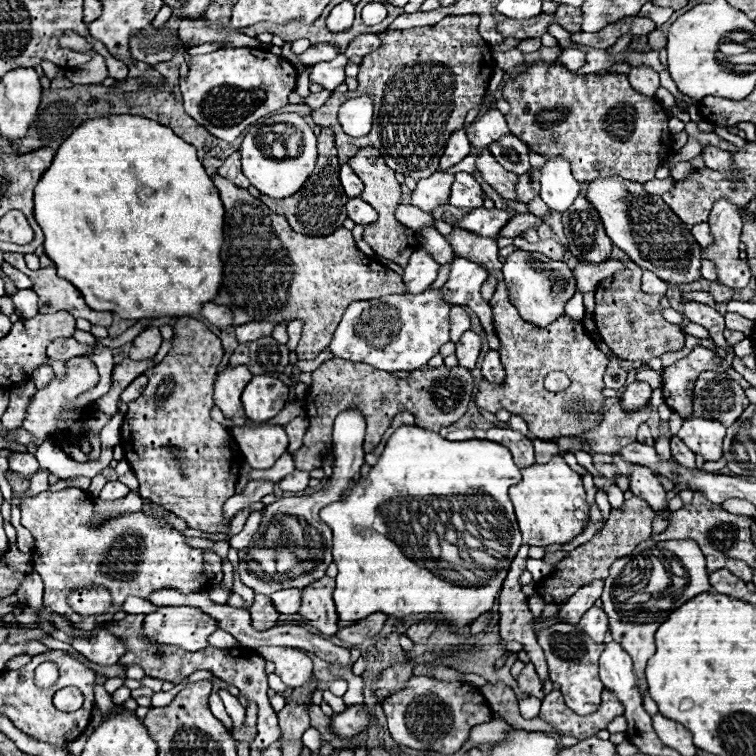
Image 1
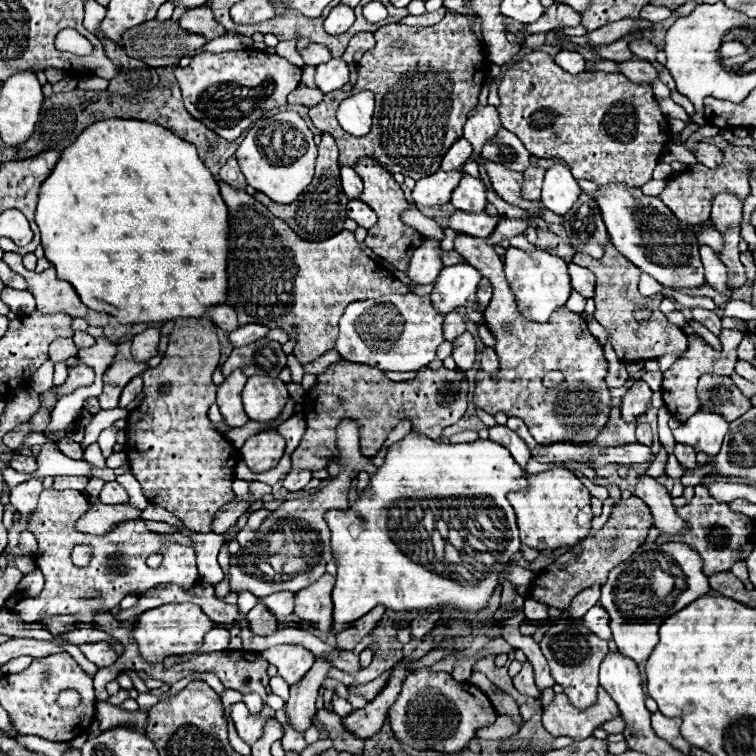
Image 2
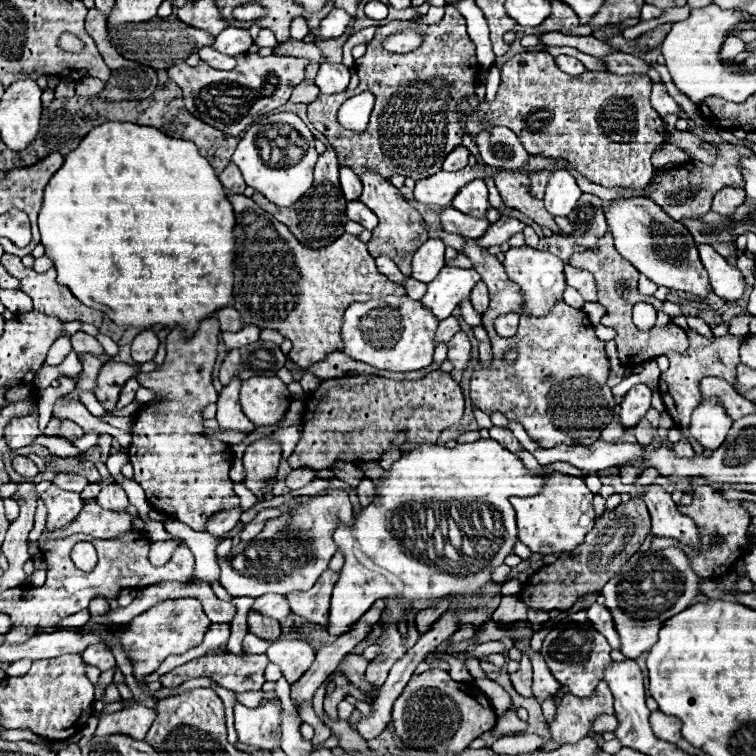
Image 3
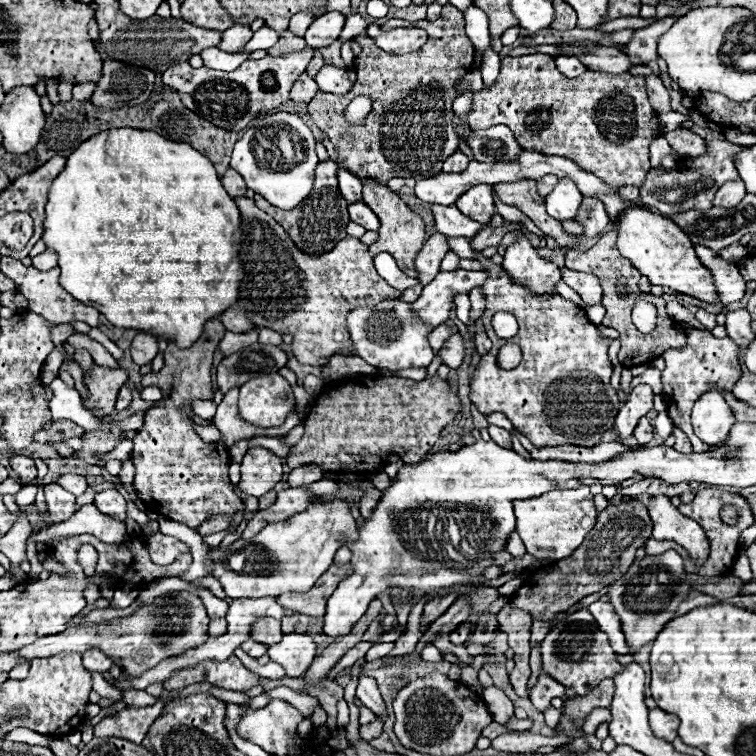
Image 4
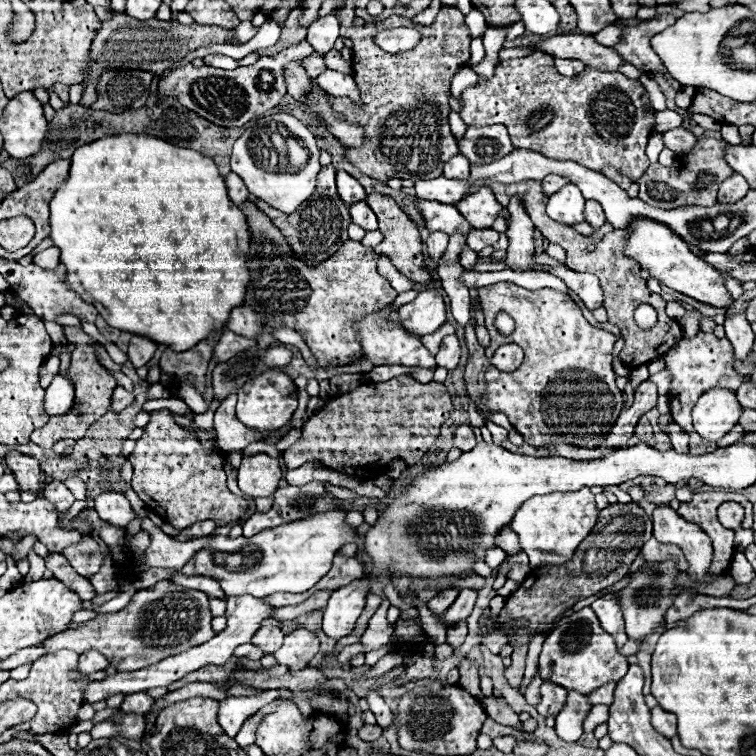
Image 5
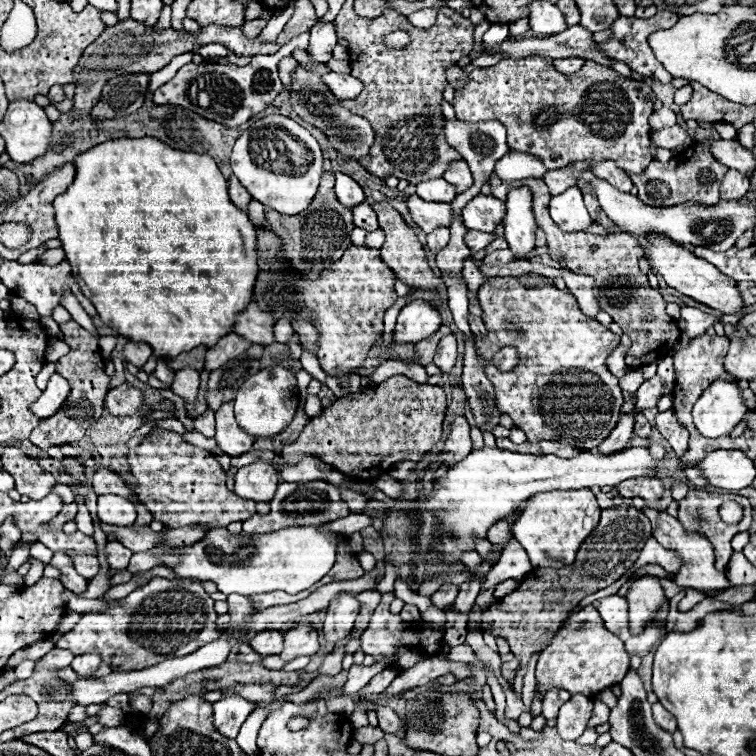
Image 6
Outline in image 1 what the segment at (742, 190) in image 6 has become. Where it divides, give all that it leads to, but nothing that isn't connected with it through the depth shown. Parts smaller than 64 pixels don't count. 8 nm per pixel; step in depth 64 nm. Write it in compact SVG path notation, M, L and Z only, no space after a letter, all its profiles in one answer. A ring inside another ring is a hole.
M718 200L708 216L708 224L710 224L710 234L714 238L714 242L708 248L702 248L702 252L700 252L702 260L710 260L716 266L718 284L728 286L728 288L744 288L750 282L752 274L750 274L748 264L738 258L738 254L740 254L738 244L740 244L740 232L742 232L742 218L738 214L738 206L726 202L726 200Z

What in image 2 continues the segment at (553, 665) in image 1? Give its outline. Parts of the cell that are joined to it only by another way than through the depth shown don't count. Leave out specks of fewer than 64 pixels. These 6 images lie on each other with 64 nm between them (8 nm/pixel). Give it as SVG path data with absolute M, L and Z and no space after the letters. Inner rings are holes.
M566 622L550 626L550 630L540 640L542 652L550 664L552 678L564 688L570 704L578 710L586 710L596 702L598 694L598 668L602 658L608 654L608 642L600 640L596 634L586 630L580 622Z

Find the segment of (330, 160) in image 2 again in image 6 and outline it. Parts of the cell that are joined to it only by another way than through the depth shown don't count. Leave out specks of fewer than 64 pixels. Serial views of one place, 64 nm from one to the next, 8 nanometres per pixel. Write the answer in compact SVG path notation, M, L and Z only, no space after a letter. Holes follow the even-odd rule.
M334 172L322 174L320 188L306 212L302 212L298 216L286 216L286 214L278 214L276 210L272 210L268 206L264 206L264 212L266 212L266 218L272 226L272 230L276 230L276 234L282 238L282 254L286 256L288 264L292 264L298 272L302 272L308 278L316 278L324 268L330 266L330 262L342 258L344 248L348 248L352 244L352 240L350 240L350 232L354 228L352 210L342 206L336 200Z

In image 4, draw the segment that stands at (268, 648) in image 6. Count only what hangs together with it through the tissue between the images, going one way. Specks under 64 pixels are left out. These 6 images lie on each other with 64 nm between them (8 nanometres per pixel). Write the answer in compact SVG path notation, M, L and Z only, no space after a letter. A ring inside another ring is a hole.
M258 618L252 626L252 638L262 644L278 644L282 640L280 622L274 618Z

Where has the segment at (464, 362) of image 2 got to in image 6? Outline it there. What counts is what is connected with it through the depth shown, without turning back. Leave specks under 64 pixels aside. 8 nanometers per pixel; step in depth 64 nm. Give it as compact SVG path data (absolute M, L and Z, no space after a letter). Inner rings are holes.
M448 334L438 344L438 350L436 350L436 356L434 356L434 364L442 372L450 372L454 368L454 364L456 364L456 356L458 356L456 338L454 338L454 334Z

